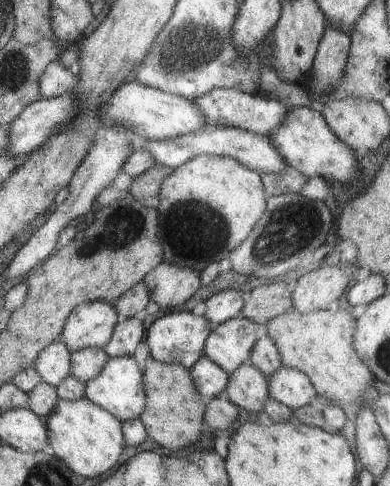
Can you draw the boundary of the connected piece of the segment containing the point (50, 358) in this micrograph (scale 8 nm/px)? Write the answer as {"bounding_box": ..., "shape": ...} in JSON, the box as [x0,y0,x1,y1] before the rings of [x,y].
{"bounding_box":[33,341,72,386],"shape":[[[60,341],[50,343],[33,365],[43,382],[56,386],[70,374],[72,351]]]}

